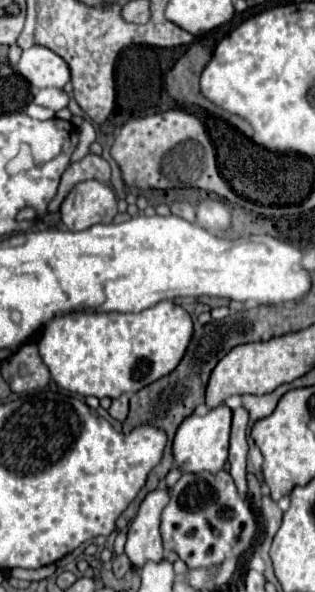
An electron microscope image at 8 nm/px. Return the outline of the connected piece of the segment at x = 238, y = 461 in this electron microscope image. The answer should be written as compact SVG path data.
M238 407L232 415L232 435L230 435L230 475L236 481L238 493L250 503L250 491L246 487L246 461L248 454L247 428L249 414L244 407Z

